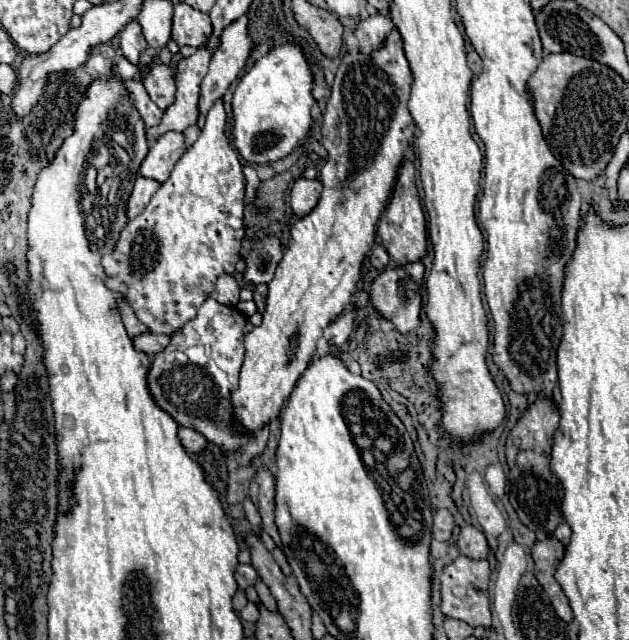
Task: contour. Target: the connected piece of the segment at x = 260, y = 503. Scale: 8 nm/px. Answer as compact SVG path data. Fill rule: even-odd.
M267 468L259 470L255 480L251 482L249 498L257 506L261 518L263 518L263 530L275 540L277 546L281 546L279 530L275 524L275 480Z

